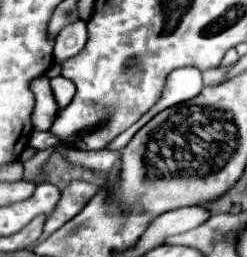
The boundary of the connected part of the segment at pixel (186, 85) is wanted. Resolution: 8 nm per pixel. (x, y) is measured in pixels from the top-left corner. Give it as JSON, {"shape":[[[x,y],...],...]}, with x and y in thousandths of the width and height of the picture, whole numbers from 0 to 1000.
{"shape":[[[794,261],[704,268],[672,300],[672,323],[664,323],[648,385],[547,482],[502,510],[494,525],[478,525],[462,541],[462,556],[437,564],[437,580],[494,580],[534,541],[534,525],[555,518],[644,436],[680,416],[745,401],[761,385],[777,385],[777,377],[794,377],[810,354],[818,354],[818,276],[810,268],[794,268]]]}

